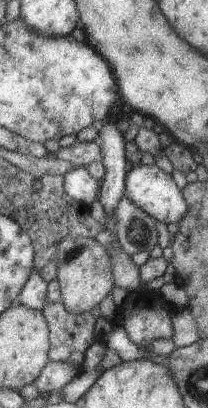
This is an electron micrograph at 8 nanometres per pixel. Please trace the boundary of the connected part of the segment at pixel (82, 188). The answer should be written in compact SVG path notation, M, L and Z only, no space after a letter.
M77 166L64 173L65 191L74 199L91 205L100 196L101 184L86 166Z

